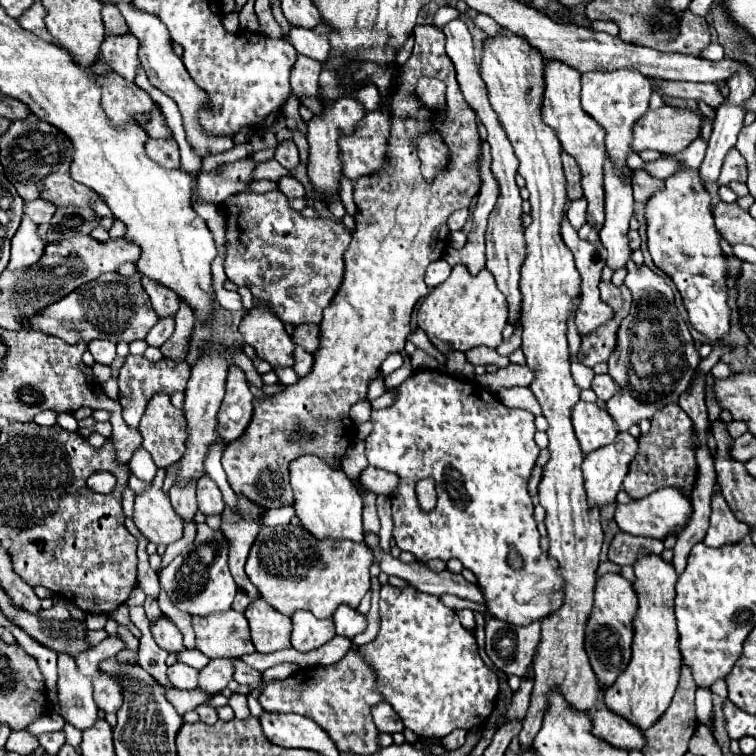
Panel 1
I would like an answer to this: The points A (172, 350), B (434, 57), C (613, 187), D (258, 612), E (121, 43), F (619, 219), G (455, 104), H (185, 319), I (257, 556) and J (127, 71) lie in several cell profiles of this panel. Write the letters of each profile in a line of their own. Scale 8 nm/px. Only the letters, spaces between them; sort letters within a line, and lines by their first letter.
A H
B G
C F
D
E J
I

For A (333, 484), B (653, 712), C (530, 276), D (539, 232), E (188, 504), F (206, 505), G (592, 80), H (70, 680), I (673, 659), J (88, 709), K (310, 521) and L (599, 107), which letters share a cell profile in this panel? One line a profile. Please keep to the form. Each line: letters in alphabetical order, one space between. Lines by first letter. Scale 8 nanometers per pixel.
A K
B I
C D
E
F
G L
H J

